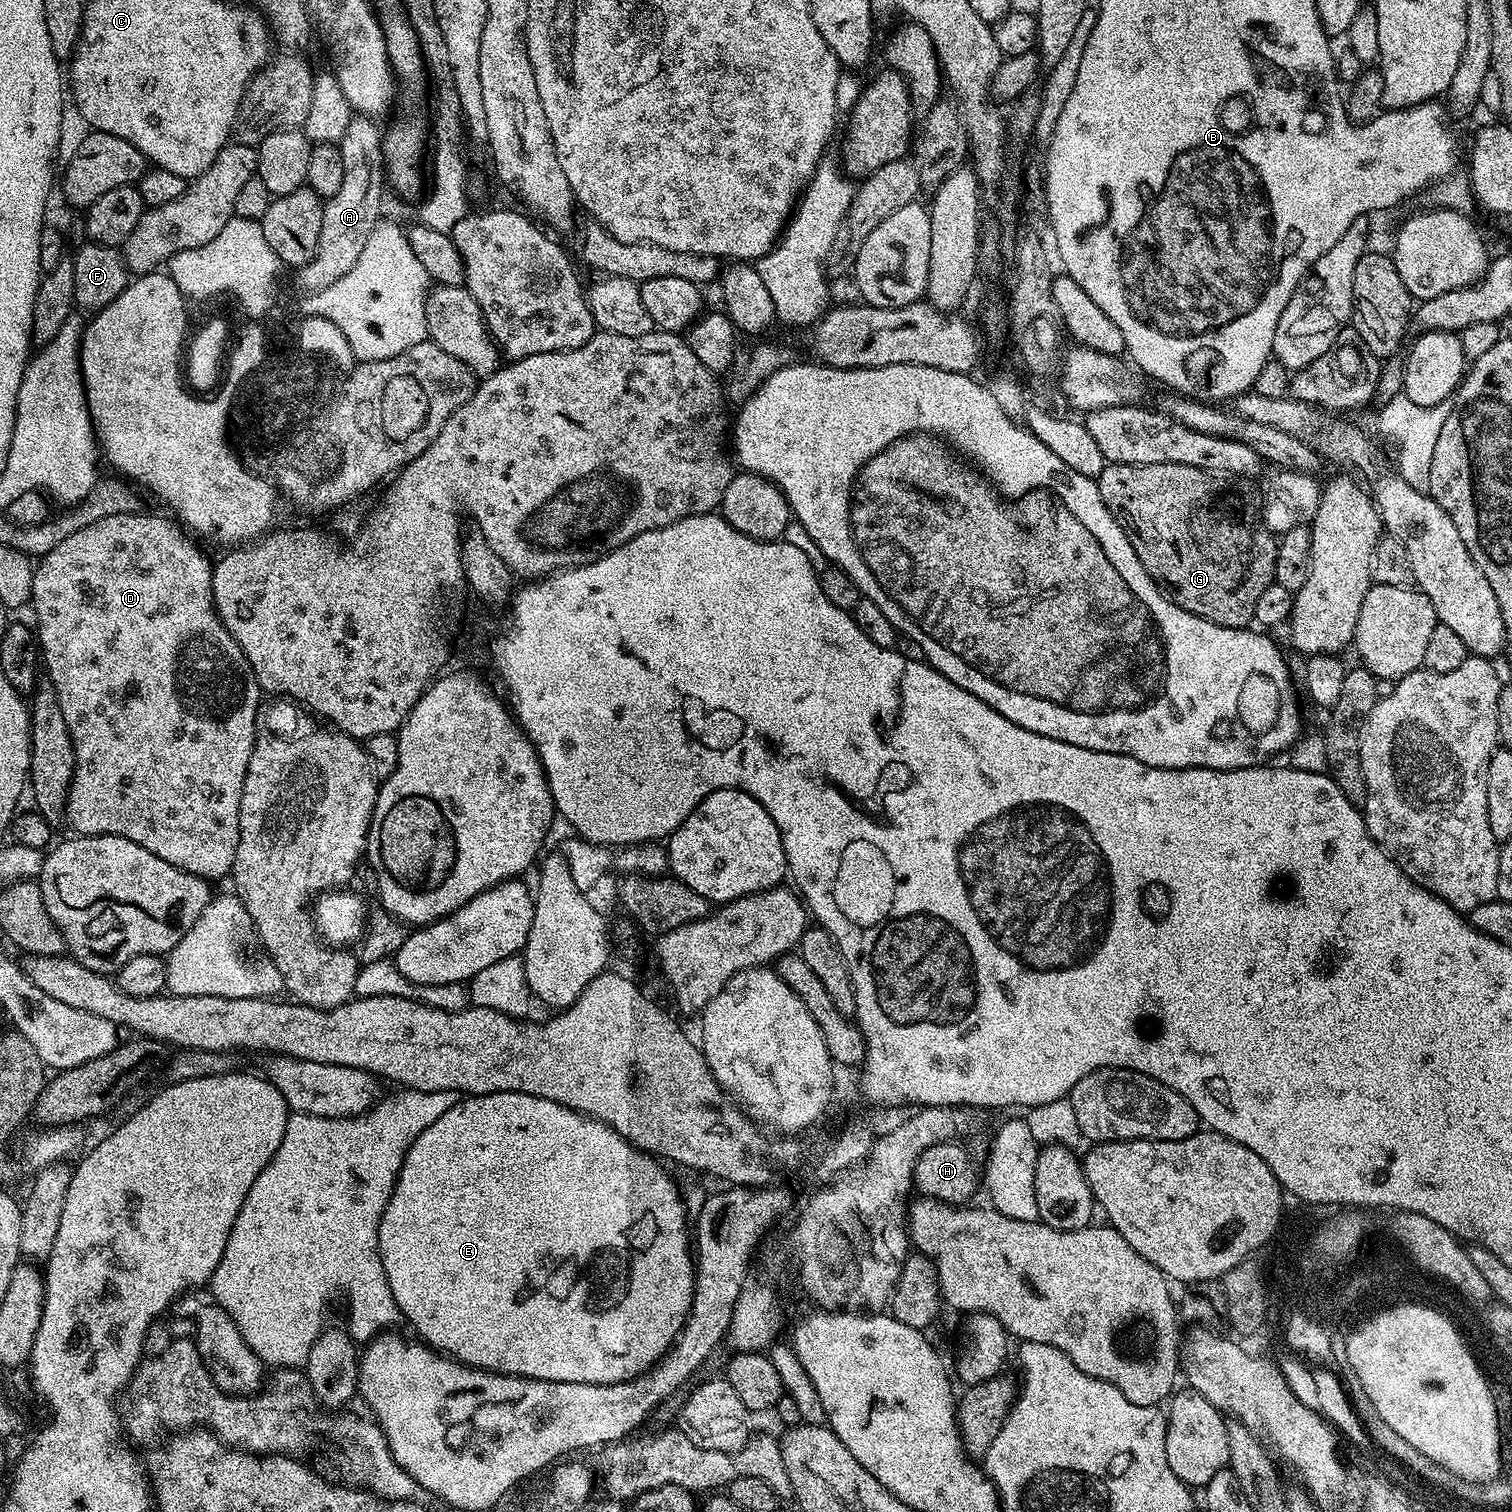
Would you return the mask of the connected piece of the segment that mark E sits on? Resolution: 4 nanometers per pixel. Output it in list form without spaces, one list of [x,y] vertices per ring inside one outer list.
[[[491,1092],[491,1093],[490,1093],[490,1094],[486,1094],[486,1095],[485,1095],[485,1096],[470,1096],[470,1095],[465,1095],[465,1096],[464,1096],[464,1097],[463,1097],[463,1098],[460,1098],[460,1099],[457,1099],[457,1101],[456,1101],[456,1104],[455,1104],[455,1105],[454,1105],[454,1106],[450,1106],[450,1110],[446,1110],[446,1114],[442,1114],[442,1118],[438,1118],[438,1122],[434,1122],[434,1123],[433,1123],[433,1124],[431,1124],[431,1125],[430,1125],[430,1126],[426,1126],[426,1130],[422,1130],[422,1134],[418,1134],[418,1138],[414,1138],[414,1142],[413,1142],[413,1143],[412,1143],[412,1144],[411,1144],[411,1145],[410,1145],[410,1147],[409,1147],[409,1148],[408,1148],[408,1152],[407,1152],[407,1153],[406,1153],[406,1155],[405,1155],[405,1156],[404,1156],[404,1161],[403,1161],[403,1162],[402,1162],[402,1166],[401,1166],[401,1167],[400,1167],[400,1173],[399,1173],[399,1174],[398,1174],[398,1178],[397,1178],[397,1179],[396,1179],[396,1185],[395,1185],[395,1186],[394,1186],[394,1190],[393,1190],[393,1191],[392,1191],[392,1193],[391,1193],[391,1194],[390,1194],[390,1198],[389,1198],[389,1199],[388,1199],[388,1201],[387,1201],[387,1202],[386,1202],[386,1210],[385,1210],[385,1211],[384,1211],[384,1213],[383,1213],[383,1214],[382,1214],[382,1215],[381,1215],[381,1216],[380,1216],[380,1225],[379,1225],[379,1226],[378,1226],[378,1246],[379,1246],[379,1247],[380,1247],[380,1253],[379,1253],[379,1258],[380,1258],[380,1260],[381,1260],[381,1262],[382,1262],[382,1267],[383,1267],[383,1269],[384,1269],[384,1271],[385,1271],[385,1274],[386,1274],[386,1282],[388,1282],[388,1283],[389,1283],[389,1286],[390,1286],[390,1293],[392,1293],[392,1294],[393,1294],[393,1305],[395,1305],[395,1307],[396,1307],[396,1308],[398,1308],[398,1307],[400,1307],[400,1312],[401,1312],[401,1314],[402,1314],[402,1315],[404,1315],[404,1316],[405,1316],[405,1318],[406,1318],[406,1319],[408,1319],[408,1320],[409,1320],[409,1322],[410,1322],[410,1323],[412,1323],[412,1328],[413,1328],[413,1330],[414,1330],[414,1331],[416,1331],[416,1332],[417,1332],[417,1333],[416,1333],[416,1332],[413,1332],[413,1333],[415,1333],[415,1335],[416,1335],[416,1336],[417,1336],[417,1337],[419,1337],[419,1339],[420,1339],[420,1340],[421,1340],[421,1341],[423,1341],[423,1343],[425,1343],[425,1344],[427,1344],[427,1345],[428,1345],[428,1347],[430,1347],[430,1348],[435,1348],[435,1349],[436,1349],[436,1351],[437,1351],[437,1352],[439,1352],[439,1353],[441,1353],[441,1354],[443,1354],[443,1355],[445,1355],[445,1356],[451,1356],[451,1357],[452,1357],[452,1359],[453,1359],[453,1360],[458,1360],[458,1361],[460,1361],[460,1363],[461,1363],[461,1364],[466,1364],[466,1365],[468,1365],[468,1367],[470,1367],[470,1368],[486,1368],[486,1369],[488,1369],[488,1371],[489,1371],[489,1372],[505,1372],[505,1374],[506,1374],[506,1375],[507,1375],[507,1376],[529,1376],[529,1377],[530,1377],[530,1378],[534,1378],[534,1379],[535,1379],[535,1380],[549,1380],[549,1381],[550,1381],[550,1382],[586,1382],[586,1383],[587,1383],[587,1384],[617,1384],[617,1383],[618,1383],[618,1382],[622,1382],[622,1381],[623,1381],[623,1380],[633,1380],[633,1379],[634,1379],[634,1377],[635,1377],[635,1376],[641,1376],[641,1374],[642,1374],[642,1373],[643,1373],[643,1372],[646,1372],[646,1371],[648,1371],[648,1369],[649,1369],[649,1368],[651,1368],[651,1367],[652,1367],[652,1365],[654,1365],[654,1364],[657,1364],[657,1362],[659,1362],[659,1361],[660,1361],[660,1359],[662,1359],[662,1357],[664,1357],[664,1355],[665,1355],[665,1354],[667,1354],[667,1352],[668,1352],[668,1350],[669,1350],[669,1348],[671,1348],[671,1346],[672,1346],[672,1341],[673,1341],[673,1340],[675,1340],[675,1339],[676,1339],[676,1335],[677,1335],[677,1334],[678,1334],[678,1333],[679,1333],[679,1332],[680,1332],[680,1330],[681,1330],[681,1328],[683,1328],[683,1326],[684,1326],[684,1320],[685,1320],[685,1318],[686,1318],[686,1317],[687,1317],[687,1316],[688,1316],[688,1311],[689,1311],[689,1310],[690,1310],[690,1306],[691,1306],[691,1305],[692,1305],[692,1293],[693,1293],[693,1292],[695,1292],[695,1290],[696,1290],[696,1273],[695,1273],[695,1271],[694,1271],[694,1252],[693,1252],[693,1249],[692,1249],[692,1248],[691,1248],[691,1247],[690,1247],[690,1217],[689,1217],[689,1215],[688,1215],[688,1213],[687,1213],[687,1212],[686,1212],[686,1211],[685,1211],[685,1202],[684,1202],[684,1200],[683,1200],[683,1199],[682,1199],[682,1188],[681,1188],[681,1185],[680,1185],[680,1184],[678,1184],[678,1185],[676,1185],[676,1184],[675,1184],[675,1182],[674,1182],[674,1181],[672,1181],[672,1176],[671,1176],[671,1174],[670,1174],[670,1173],[668,1173],[668,1172],[667,1172],[667,1170],[666,1170],[666,1169],[664,1169],[664,1168],[663,1168],[663,1166],[664,1166],[664,1167],[665,1167],[665,1165],[664,1165],[664,1164],[663,1164],[663,1163],[661,1163],[661,1161],[660,1161],[660,1160],[659,1160],[659,1159],[657,1159],[657,1157],[655,1157],[655,1156],[650,1156],[650,1155],[648,1155],[648,1153],[646,1153],[646,1152],[641,1152],[641,1151],[640,1151],[640,1149],[638,1149],[638,1148],[636,1148],[636,1147],[635,1147],[635,1146],[633,1146],[633,1144],[628,1144],[628,1143],[627,1143],[627,1142],[626,1142],[626,1141],[624,1141],[624,1140],[623,1140],[623,1138],[622,1138],[622,1137],[620,1137],[620,1136],[619,1136],[619,1134],[618,1134],[618,1133],[617,1133],[617,1132],[616,1132],[616,1131],[614,1131],[614,1130],[613,1130],[613,1129],[612,1129],[612,1128],[611,1128],[611,1127],[610,1127],[610,1126],[606,1126],[606,1125],[605,1125],[605,1124],[604,1124],[604,1123],[602,1123],[602,1122],[601,1122],[601,1120],[593,1120],[593,1119],[592,1119],[592,1117],[590,1117],[590,1116],[584,1116],[584,1115],[583,1115],[583,1114],[582,1114],[582,1113],[580,1113],[580,1112],[575,1112],[575,1111],[574,1111],[574,1110],[570,1110],[570,1109],[569,1109],[569,1108],[567,1108],[567,1107],[566,1107],[566,1106],[562,1106],[562,1105],[561,1105],[561,1104],[559,1104],[559,1103],[558,1103],[558,1102],[550,1102],[550,1101],[549,1101],[549,1100],[547,1100],[547,1099],[546,1099],[546,1098],[538,1098],[538,1097],[537,1097],[537,1096],[531,1096],[531,1095],[530,1095],[530,1094],[522,1094],[522,1093],[521,1093],[521,1092]]]

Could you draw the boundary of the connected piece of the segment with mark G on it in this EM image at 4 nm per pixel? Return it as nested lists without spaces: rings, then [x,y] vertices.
[[[1105,463],[1098,477],[1102,502],[1122,526],[1138,562],[1177,604],[1218,626],[1248,628],[1262,590],[1276,578],[1276,554],[1252,544],[1252,528],[1232,512],[1240,500],[1228,492],[1216,500],[1217,477],[1181,464]]]

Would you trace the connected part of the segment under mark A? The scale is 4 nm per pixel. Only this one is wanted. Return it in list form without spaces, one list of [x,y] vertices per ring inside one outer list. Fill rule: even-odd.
[[[353,115],[346,134],[338,142],[343,164],[342,185],[323,203],[322,227],[315,254],[297,269],[298,284],[304,292],[320,291],[342,278],[356,263],[368,235],[381,217],[384,188],[386,192],[385,158],[383,133],[375,124],[371,117]]]

